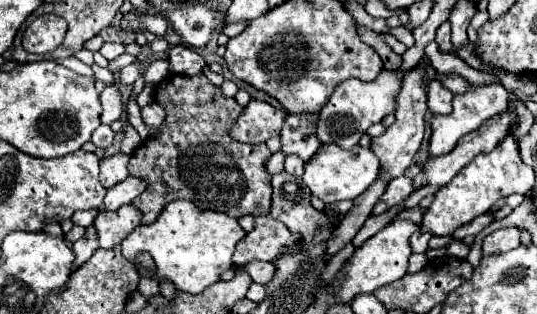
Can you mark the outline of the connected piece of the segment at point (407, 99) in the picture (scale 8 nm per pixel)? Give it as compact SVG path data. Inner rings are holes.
M420 63L416 69L404 73L402 89L396 97L396 111L394 111L396 123L386 127L386 133L382 133L382 137L376 137L376 139L370 141L372 153L380 159L380 175L378 177L382 181L390 181L398 175L404 175L404 171L412 163L412 157L420 149L420 143L422 143L422 137L424 137L424 113L428 109L428 105L426 105L426 85L422 83L424 75L428 75L428 81L432 81L436 71L432 67L424 67L424 63Z

